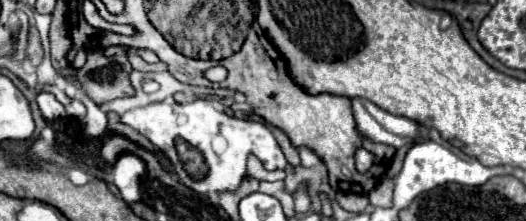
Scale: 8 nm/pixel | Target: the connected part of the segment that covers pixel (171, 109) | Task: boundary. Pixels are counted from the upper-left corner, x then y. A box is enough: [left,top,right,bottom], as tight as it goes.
[120,99,288,195]

